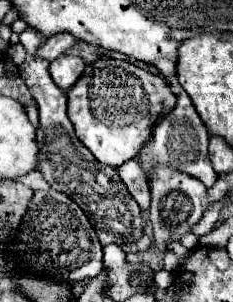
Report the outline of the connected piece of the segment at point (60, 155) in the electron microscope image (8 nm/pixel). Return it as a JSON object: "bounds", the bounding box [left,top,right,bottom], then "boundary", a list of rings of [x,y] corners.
{"bounds":[19,28,143,246],"boundary":[[[27,28],[21,32],[21,44],[27,50],[27,60],[19,66],[19,74],[25,80],[25,84],[31,90],[31,96],[37,102],[39,108],[39,128],[37,128],[37,140],[39,140],[39,166],[37,170],[43,174],[43,178],[51,184],[51,188],[67,194],[73,202],[79,204],[79,208],[87,214],[91,226],[97,232],[97,238],[101,246],[105,244],[125,244],[125,242],[137,242],[143,236],[143,216],[139,204],[133,200],[125,184],[121,182],[115,168],[99,164],[95,156],[77,140],[75,130],[71,126],[71,120],[67,116],[67,100],[63,90],[53,82],[49,74],[49,62],[41,58],[33,58],[35,50],[41,46],[43,36],[37,30]]]}

